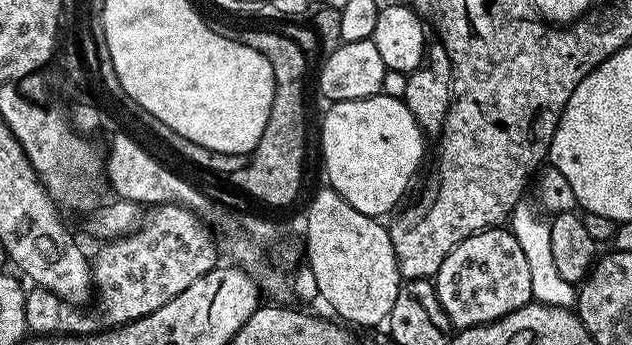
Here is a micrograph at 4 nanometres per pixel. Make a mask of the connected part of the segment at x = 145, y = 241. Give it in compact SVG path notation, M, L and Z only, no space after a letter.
M158 205L148 210L147 216L135 232L118 237L115 241L104 242L98 248L101 250L98 251L97 258L94 256L91 261L95 301L97 297L97 305L105 316L104 324L109 327L128 325L131 321L151 315L159 311L163 303L175 299L179 291L187 291L187 287L195 283L195 279L218 268L217 241L208 228L212 229L204 218L185 206Z

